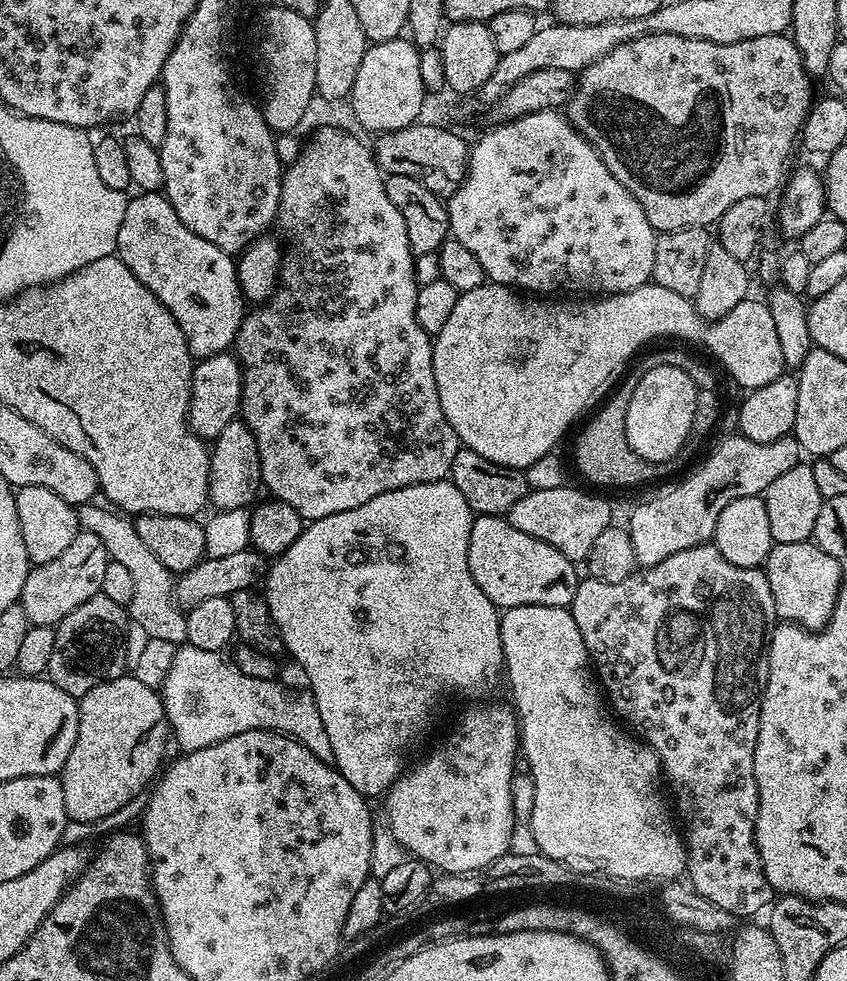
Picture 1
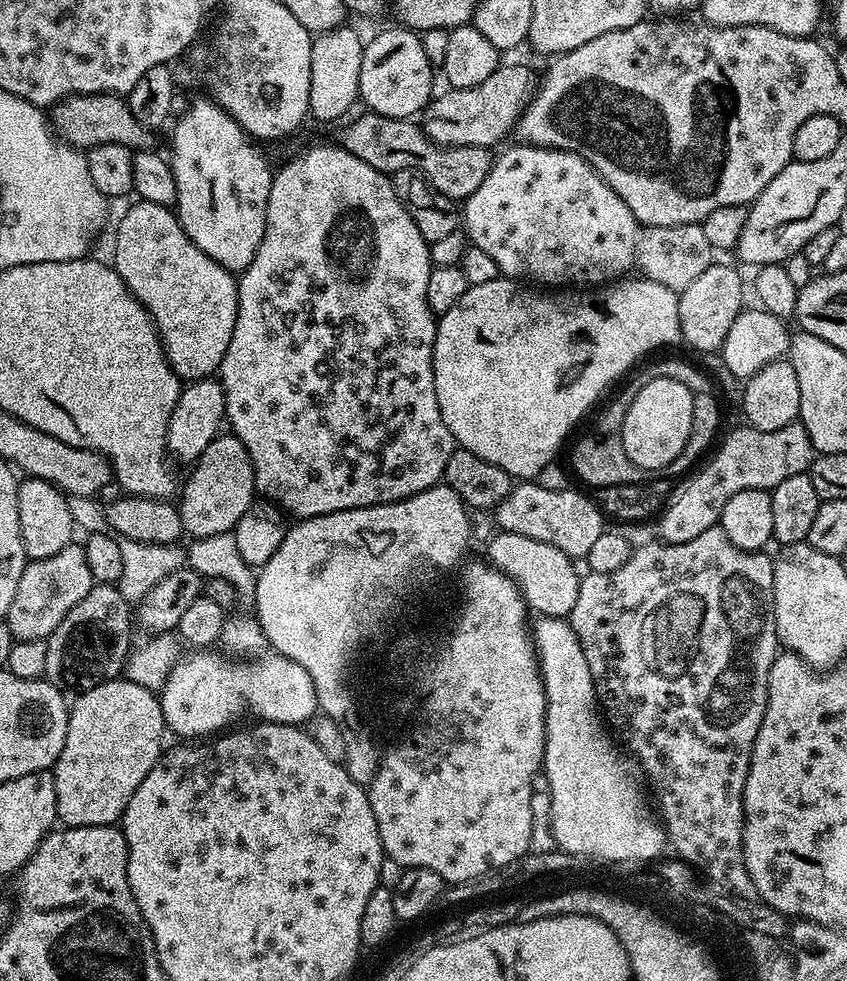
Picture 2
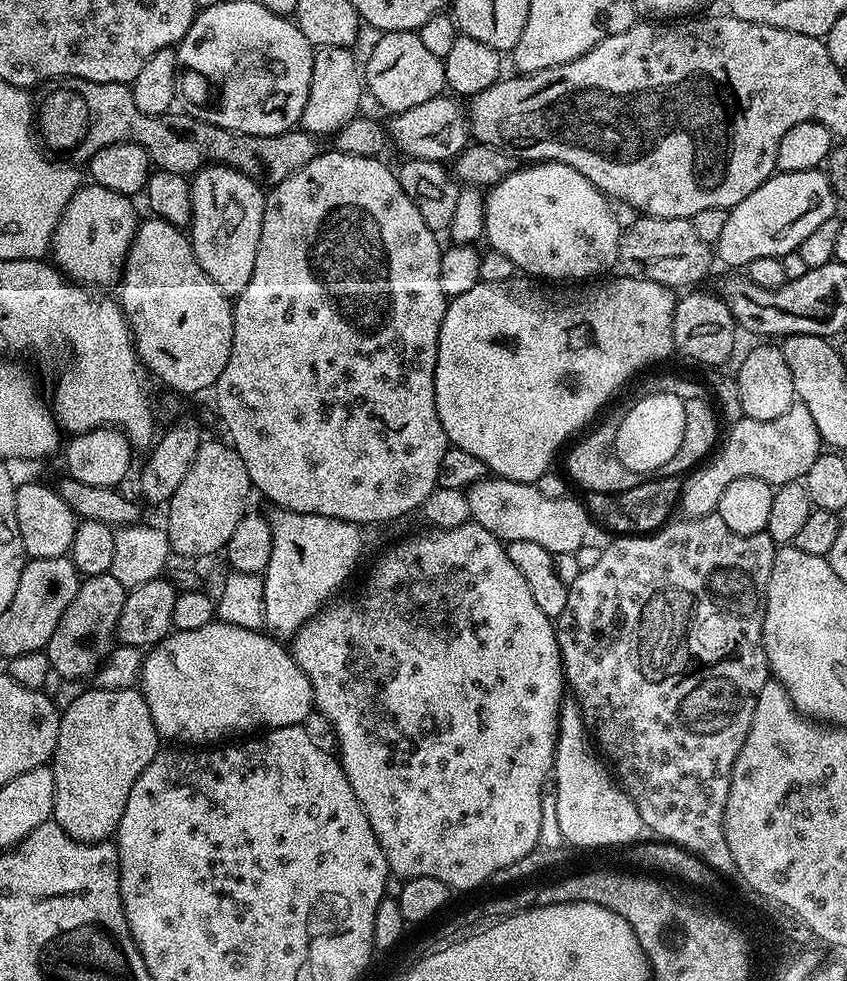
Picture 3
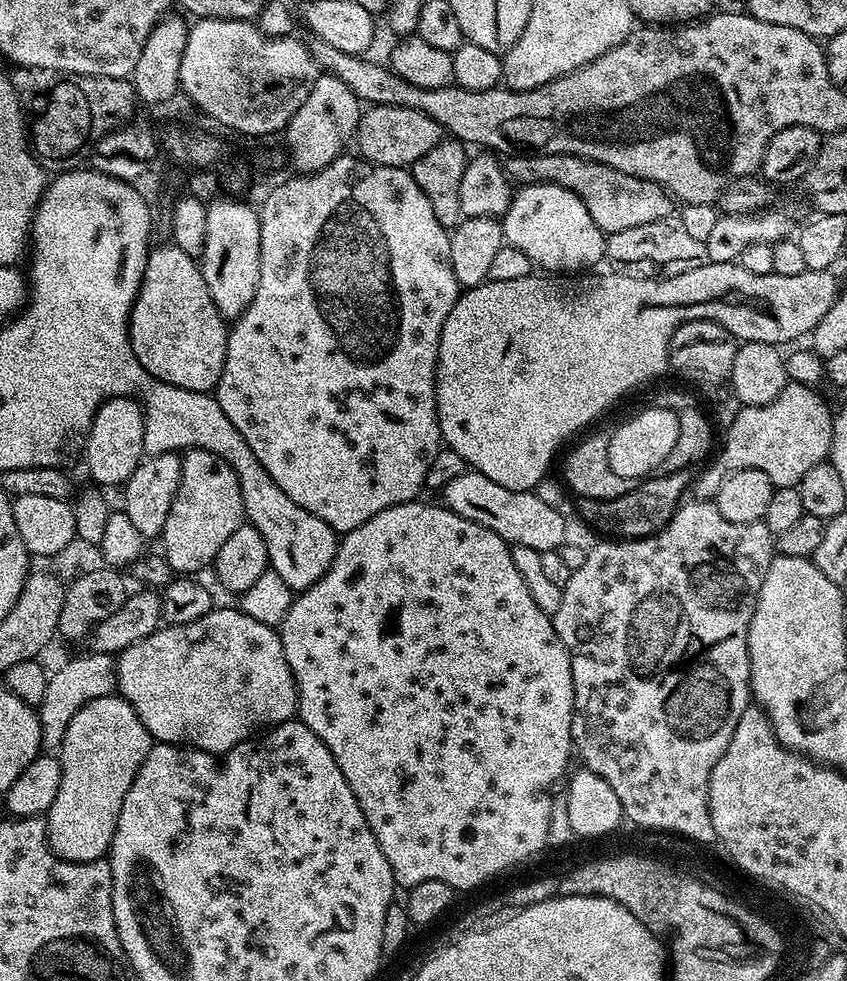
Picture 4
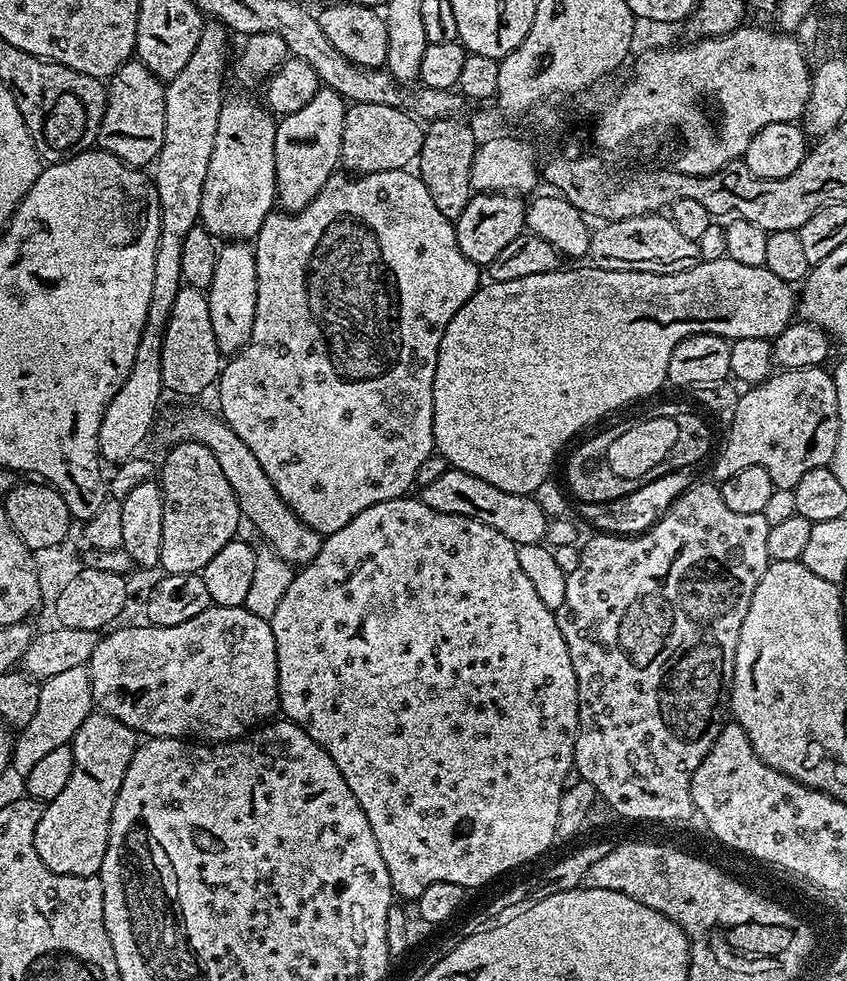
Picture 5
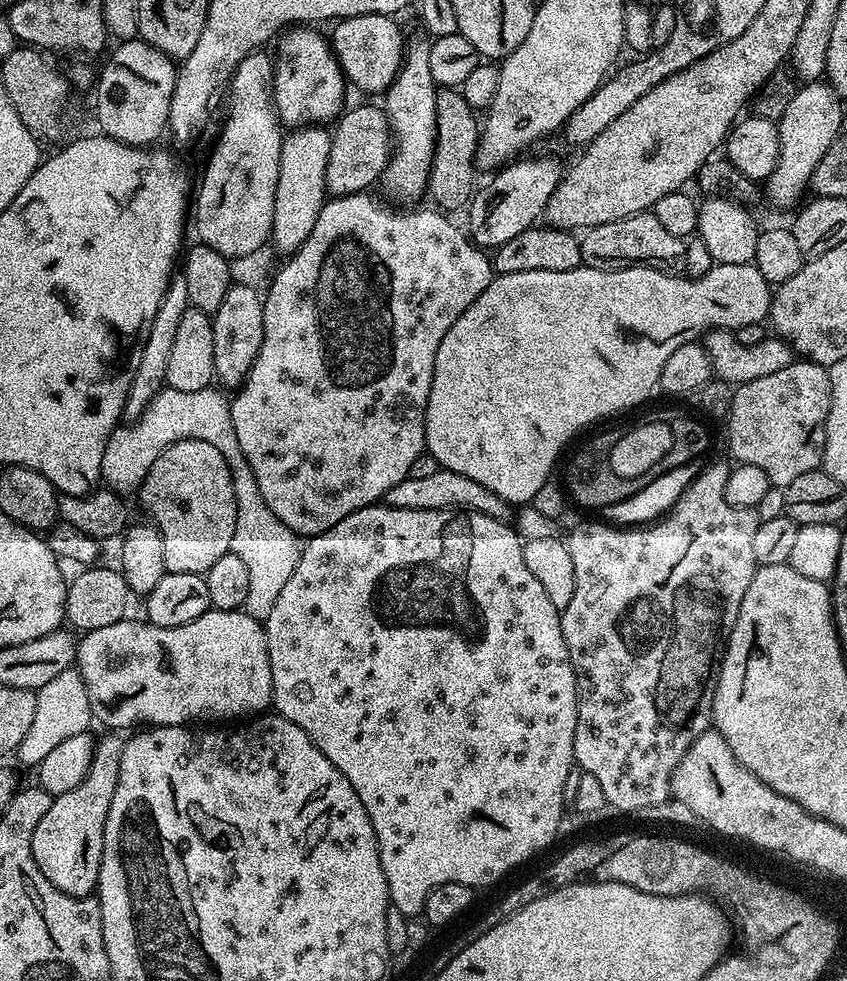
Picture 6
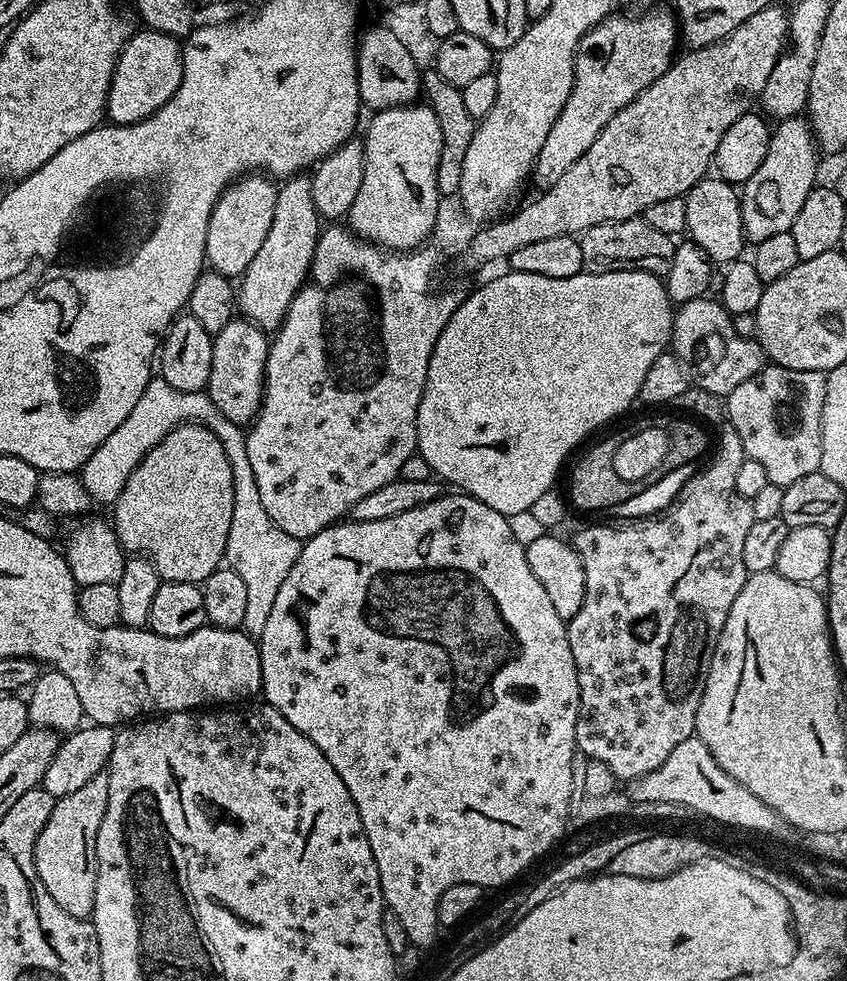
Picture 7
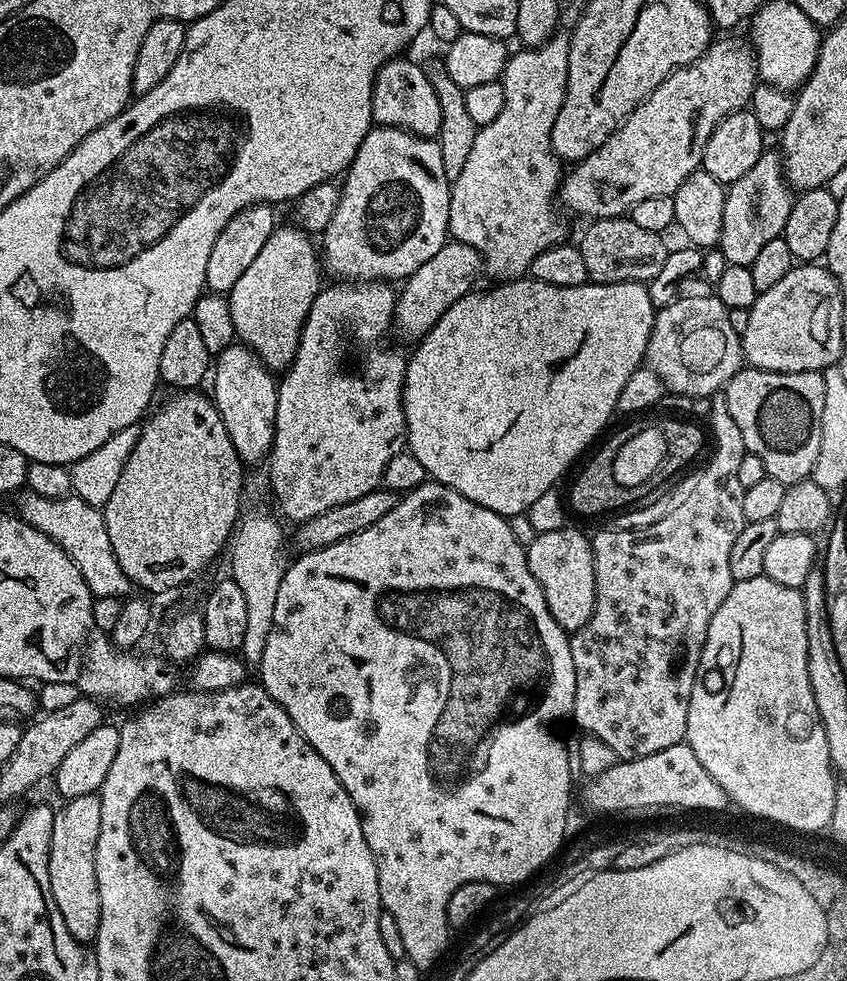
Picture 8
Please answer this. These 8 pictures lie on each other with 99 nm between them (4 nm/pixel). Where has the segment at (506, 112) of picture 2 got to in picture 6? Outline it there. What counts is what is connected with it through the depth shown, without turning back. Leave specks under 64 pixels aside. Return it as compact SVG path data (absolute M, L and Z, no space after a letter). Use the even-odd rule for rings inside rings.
M360 104L346 112L335 121L336 129L330 132L330 156L324 167L324 186L329 197L368 192L371 184L381 179L392 154L392 133L388 130L388 116L383 107Z

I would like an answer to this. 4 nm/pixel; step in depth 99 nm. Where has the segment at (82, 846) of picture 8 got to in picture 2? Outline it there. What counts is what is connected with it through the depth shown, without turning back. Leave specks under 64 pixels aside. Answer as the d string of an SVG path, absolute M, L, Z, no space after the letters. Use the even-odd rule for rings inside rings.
M123 678L83 689L77 696L80 697L76 701L73 699L68 709L66 742L62 746L62 754L58 754L51 769L56 818L61 825L69 828L115 825L123 817L130 798L134 798L134 790L142 786L142 778L150 774L165 747L166 729L160 697L146 686L138 686Z

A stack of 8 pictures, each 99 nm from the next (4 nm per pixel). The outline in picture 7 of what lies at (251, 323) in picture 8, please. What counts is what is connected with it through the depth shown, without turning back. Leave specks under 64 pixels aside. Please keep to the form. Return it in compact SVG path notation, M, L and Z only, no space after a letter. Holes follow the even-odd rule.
M304 174L287 177L276 189L276 209L274 222L270 222L270 234L266 234L262 250L254 254L254 262L244 271L244 289L241 287L238 292L243 315L258 327L265 330L279 328L293 296L300 291L302 282L309 279L318 235L316 223L318 217L309 177Z

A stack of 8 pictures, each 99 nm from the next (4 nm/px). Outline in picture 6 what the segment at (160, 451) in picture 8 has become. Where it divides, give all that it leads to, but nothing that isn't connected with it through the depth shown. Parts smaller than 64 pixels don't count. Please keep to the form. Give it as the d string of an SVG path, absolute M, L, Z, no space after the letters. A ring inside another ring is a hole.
M179 440L156 459L140 484L140 504L162 534L170 572L206 574L232 547L236 503L226 458L205 440Z

